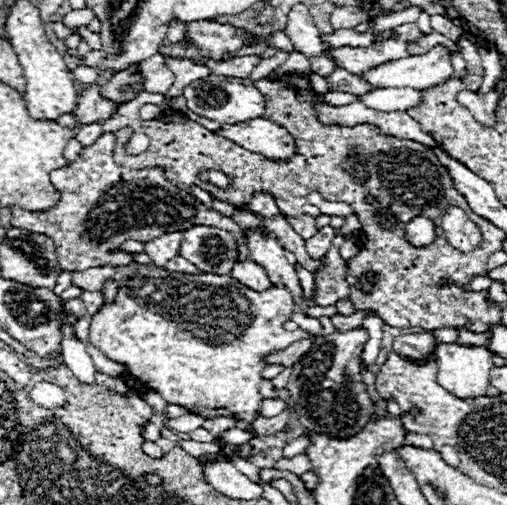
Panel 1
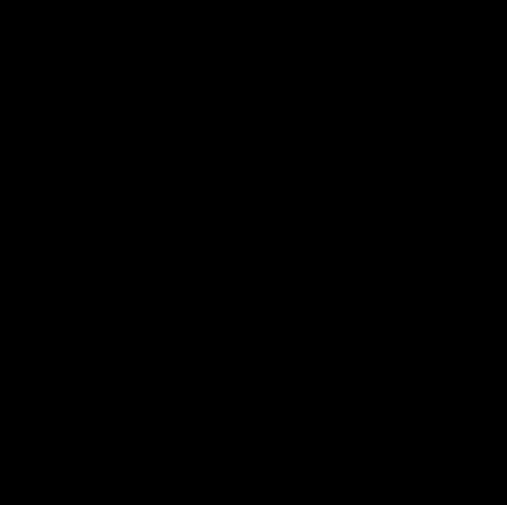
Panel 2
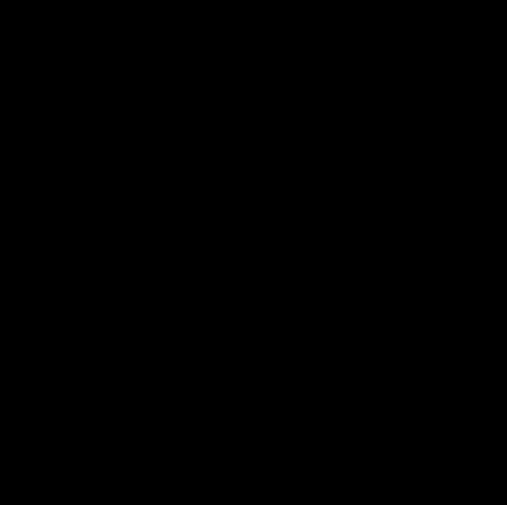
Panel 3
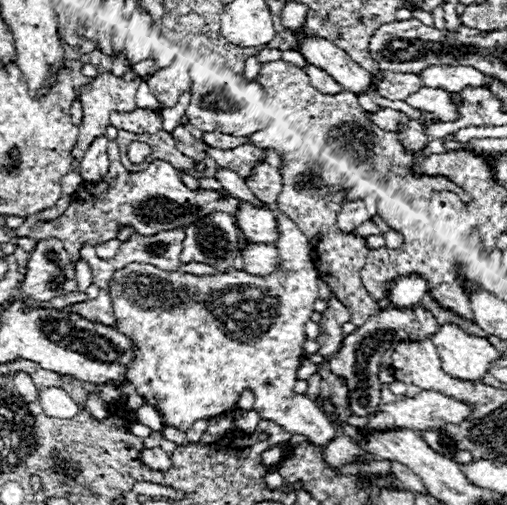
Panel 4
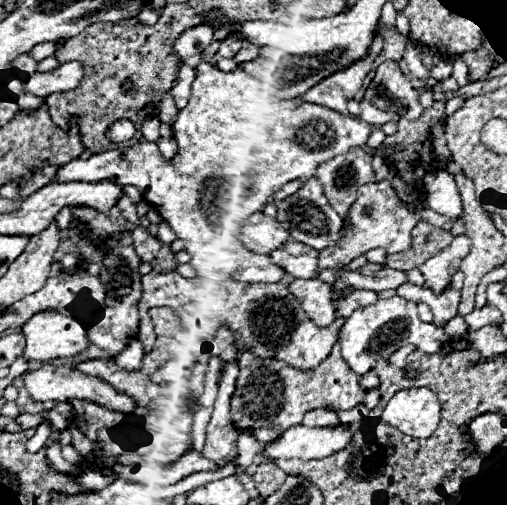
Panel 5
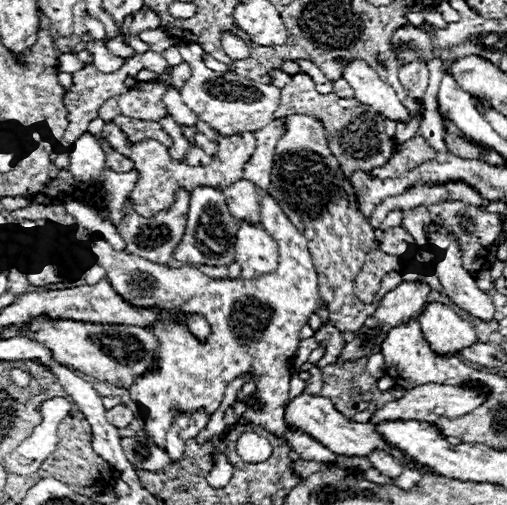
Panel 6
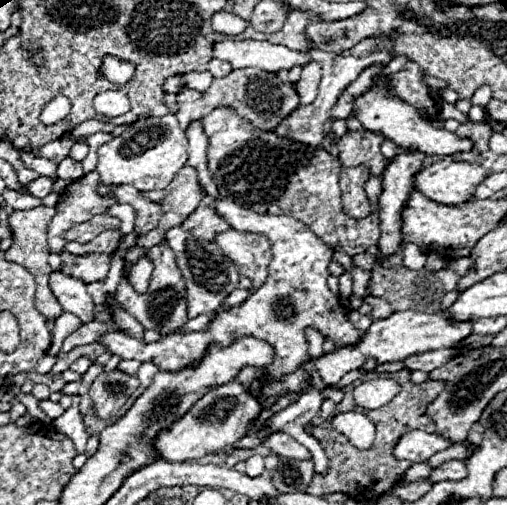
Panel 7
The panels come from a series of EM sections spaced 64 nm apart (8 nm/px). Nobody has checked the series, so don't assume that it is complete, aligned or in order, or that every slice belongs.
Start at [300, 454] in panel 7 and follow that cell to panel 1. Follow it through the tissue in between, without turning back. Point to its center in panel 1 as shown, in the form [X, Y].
[198, 340]

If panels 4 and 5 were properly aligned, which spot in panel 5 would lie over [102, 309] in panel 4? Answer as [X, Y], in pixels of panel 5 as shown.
[332, 95]

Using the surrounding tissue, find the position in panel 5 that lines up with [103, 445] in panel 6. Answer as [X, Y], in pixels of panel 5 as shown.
[218, 13]

